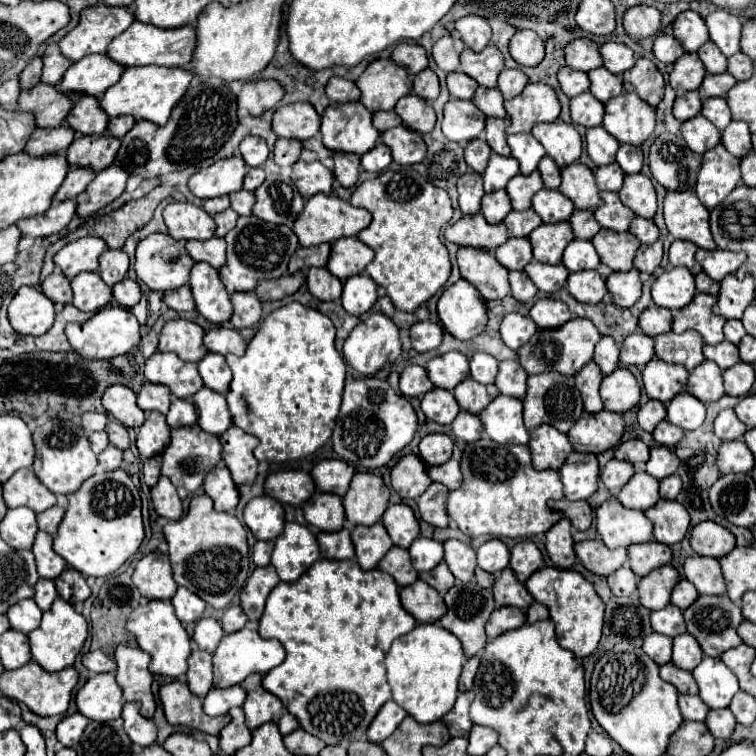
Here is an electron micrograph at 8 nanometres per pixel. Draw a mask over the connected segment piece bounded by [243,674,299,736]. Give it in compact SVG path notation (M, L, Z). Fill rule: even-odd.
M251 674L251 678L243 682L243 688L247 690L247 700L243 704L245 724L251 730L265 722L275 722L283 736L299 728L295 716L287 712L283 702L261 686L261 674Z

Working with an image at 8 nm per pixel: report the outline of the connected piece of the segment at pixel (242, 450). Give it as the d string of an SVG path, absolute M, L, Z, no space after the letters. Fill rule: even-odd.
M237 426L225 430L219 440L223 444L223 460L231 470L235 484L253 484L257 478L257 458L253 456L253 450L259 440Z

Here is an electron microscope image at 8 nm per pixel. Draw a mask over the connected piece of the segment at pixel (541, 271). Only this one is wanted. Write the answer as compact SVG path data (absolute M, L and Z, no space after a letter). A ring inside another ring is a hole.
M535 260L525 266L525 272L541 292L557 292L565 286L565 280L569 276L569 270L563 264L553 266Z

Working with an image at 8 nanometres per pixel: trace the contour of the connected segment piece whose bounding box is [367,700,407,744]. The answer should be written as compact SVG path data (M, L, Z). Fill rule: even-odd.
M393 700L385 702L381 706L379 714L375 716L375 720L371 722L371 726L367 730L367 738L375 744L381 744L385 738L389 738L397 730L397 726L401 724L401 720L405 716L407 716L407 712L399 704L395 704Z

